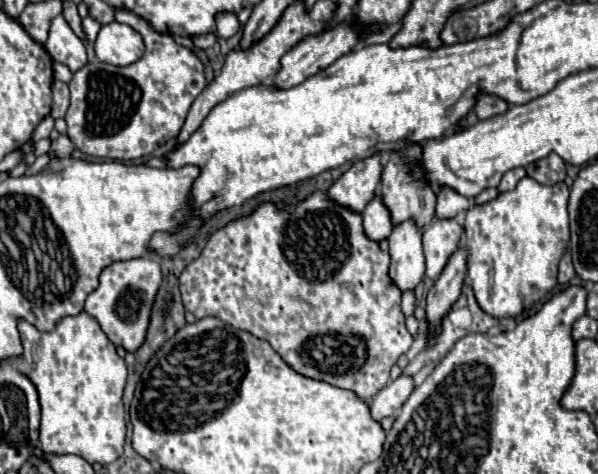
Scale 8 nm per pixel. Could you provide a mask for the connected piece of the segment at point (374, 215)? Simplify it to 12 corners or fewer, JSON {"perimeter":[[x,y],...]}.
{"perimeter":[[378,193],[362,211],[364,231],[372,241],[394,229]]}

